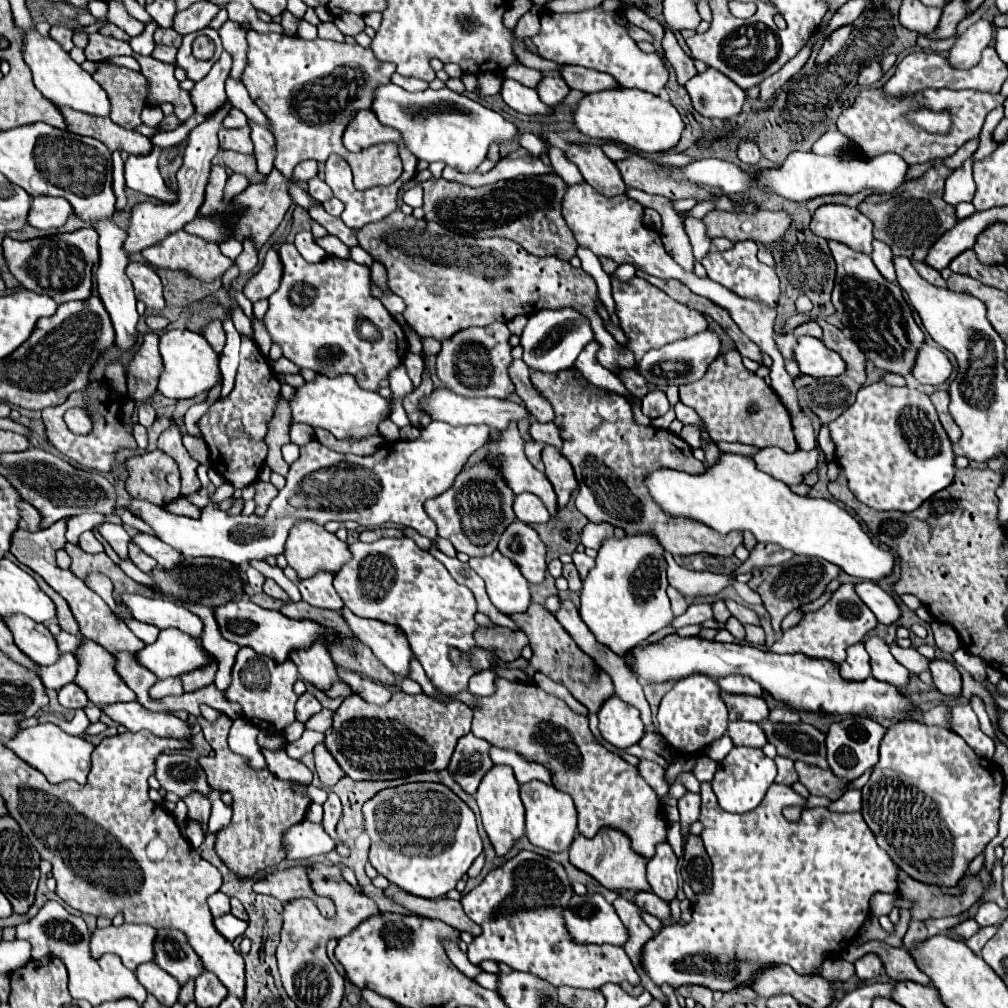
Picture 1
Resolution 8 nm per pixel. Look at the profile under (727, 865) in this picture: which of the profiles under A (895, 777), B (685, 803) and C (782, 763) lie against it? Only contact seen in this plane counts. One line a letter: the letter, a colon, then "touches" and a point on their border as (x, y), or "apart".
A: touches (877, 843)
B: touches (700, 806)
C: touches (783, 784)

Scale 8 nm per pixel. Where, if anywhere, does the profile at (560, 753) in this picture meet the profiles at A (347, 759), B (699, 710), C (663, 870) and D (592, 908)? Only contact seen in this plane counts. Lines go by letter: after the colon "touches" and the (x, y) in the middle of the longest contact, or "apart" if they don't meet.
A: touches (471, 721)
B: apart
C: touches (655, 850)
D: apart

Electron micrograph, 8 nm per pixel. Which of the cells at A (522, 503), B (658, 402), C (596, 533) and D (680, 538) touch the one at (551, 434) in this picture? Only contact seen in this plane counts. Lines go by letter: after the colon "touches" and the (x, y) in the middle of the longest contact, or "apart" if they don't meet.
A: apart
B: apart
C: apart
D: touches (558, 433)

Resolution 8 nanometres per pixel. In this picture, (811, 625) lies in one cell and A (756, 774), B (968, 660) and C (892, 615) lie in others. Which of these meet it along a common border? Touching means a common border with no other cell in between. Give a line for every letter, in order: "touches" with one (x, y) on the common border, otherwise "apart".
A: apart
B: apart
C: touches (865, 604)

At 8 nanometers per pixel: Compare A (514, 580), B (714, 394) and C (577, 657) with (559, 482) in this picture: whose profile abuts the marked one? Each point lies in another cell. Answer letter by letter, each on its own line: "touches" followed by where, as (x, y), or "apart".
A: apart
B: apart
C: apart

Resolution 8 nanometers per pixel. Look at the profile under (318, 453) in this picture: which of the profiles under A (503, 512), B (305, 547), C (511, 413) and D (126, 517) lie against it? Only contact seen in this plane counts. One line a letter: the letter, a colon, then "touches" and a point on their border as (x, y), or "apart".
A: touches (433, 497)
B: touches (294, 527)
C: touches (463, 425)
D: touches (146, 523)

